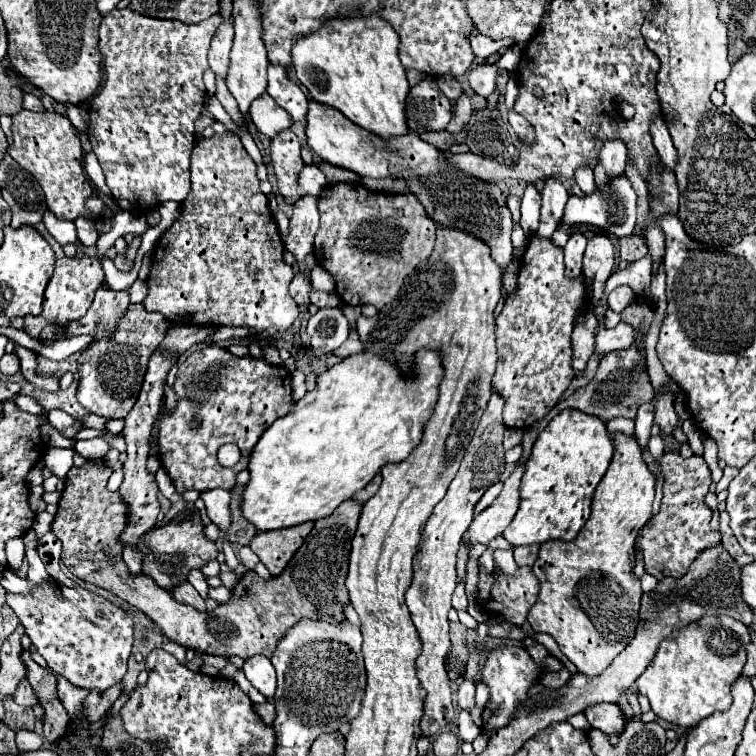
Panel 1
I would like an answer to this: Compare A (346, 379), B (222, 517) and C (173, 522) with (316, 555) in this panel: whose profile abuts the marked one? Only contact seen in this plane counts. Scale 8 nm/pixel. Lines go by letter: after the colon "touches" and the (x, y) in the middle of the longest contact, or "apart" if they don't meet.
A: touches (333, 510)
B: apart
C: touches (155, 581)

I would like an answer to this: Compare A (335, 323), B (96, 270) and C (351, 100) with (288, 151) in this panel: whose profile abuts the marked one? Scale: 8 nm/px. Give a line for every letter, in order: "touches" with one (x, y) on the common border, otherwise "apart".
A: apart
B: apart
C: apart

